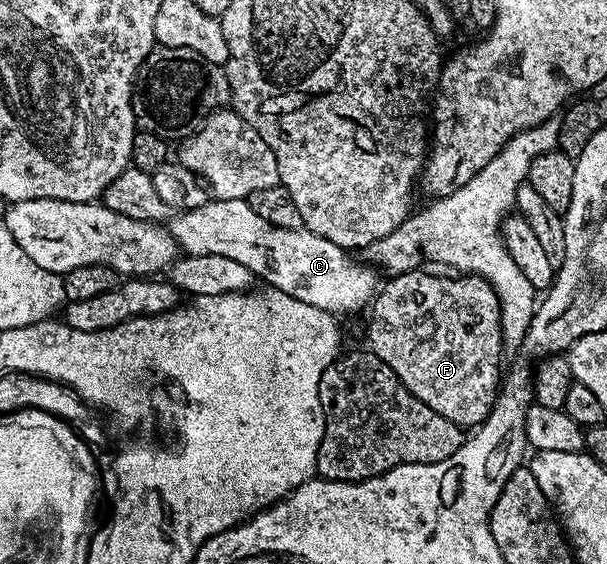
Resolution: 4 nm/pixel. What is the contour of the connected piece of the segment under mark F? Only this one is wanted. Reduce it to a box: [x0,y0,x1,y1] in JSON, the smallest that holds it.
[368,268,503,428]

